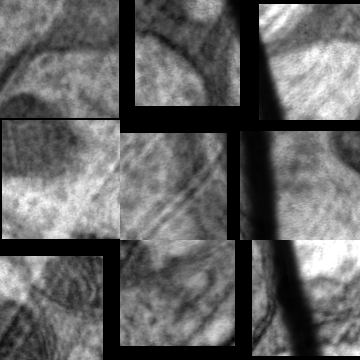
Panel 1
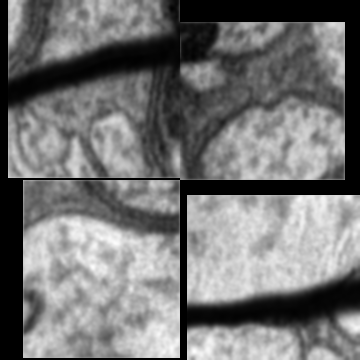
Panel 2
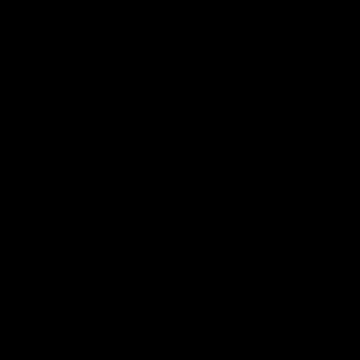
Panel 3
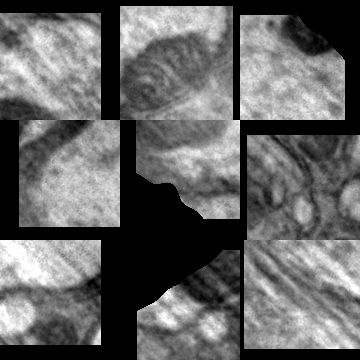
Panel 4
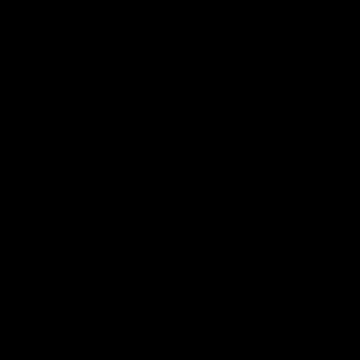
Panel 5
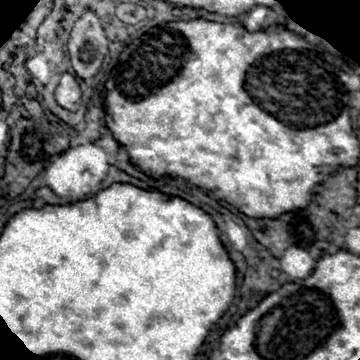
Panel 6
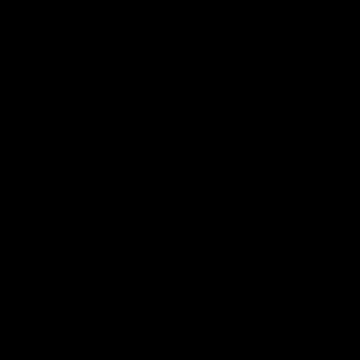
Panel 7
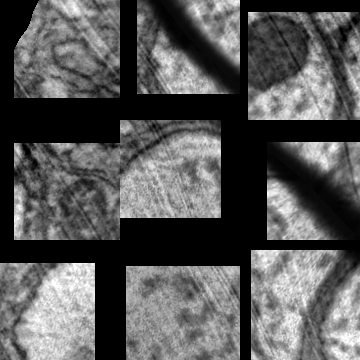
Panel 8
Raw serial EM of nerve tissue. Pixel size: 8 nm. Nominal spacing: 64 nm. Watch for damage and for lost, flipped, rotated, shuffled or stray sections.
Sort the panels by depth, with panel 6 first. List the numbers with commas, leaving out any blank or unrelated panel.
6, 4, 1, 8, 2

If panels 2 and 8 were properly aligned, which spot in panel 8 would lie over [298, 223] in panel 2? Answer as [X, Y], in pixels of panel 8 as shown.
[163, 211]

